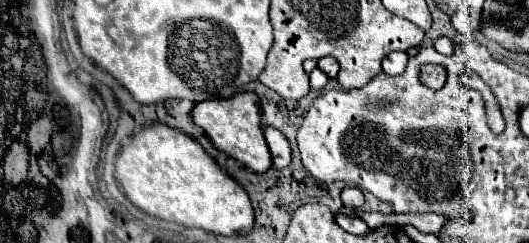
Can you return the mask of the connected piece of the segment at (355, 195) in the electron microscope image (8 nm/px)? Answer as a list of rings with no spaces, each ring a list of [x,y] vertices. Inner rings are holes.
[[[346,187],[342,191],[342,203],[350,209],[356,209],[356,207],[362,207],[364,205],[364,195],[358,187]]]

